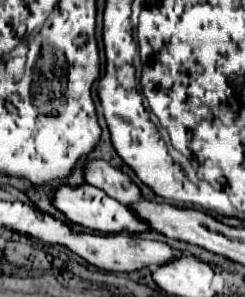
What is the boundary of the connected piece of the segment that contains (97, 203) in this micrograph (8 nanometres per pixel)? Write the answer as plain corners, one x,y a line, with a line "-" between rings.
63,183
63,185
55,187
55,191
51,195
51,203
59,213
63,213
67,217
67,221
71,221
73,225
81,225
85,229
91,229
91,231
99,231
99,233
141,233
141,231
149,231
147,223
143,223
139,217
135,217
135,213
131,209
127,209
125,205
111,199
107,193
103,193
101,189
97,189
89,183
83,183
83,185

